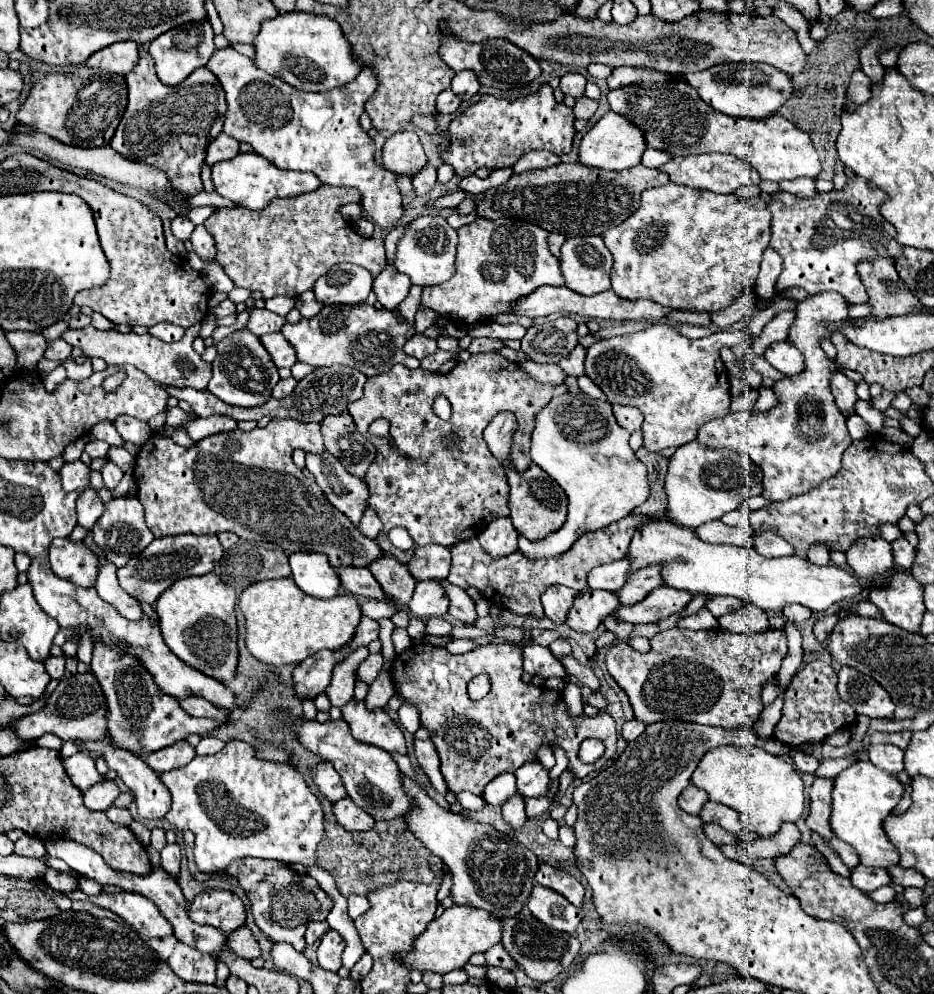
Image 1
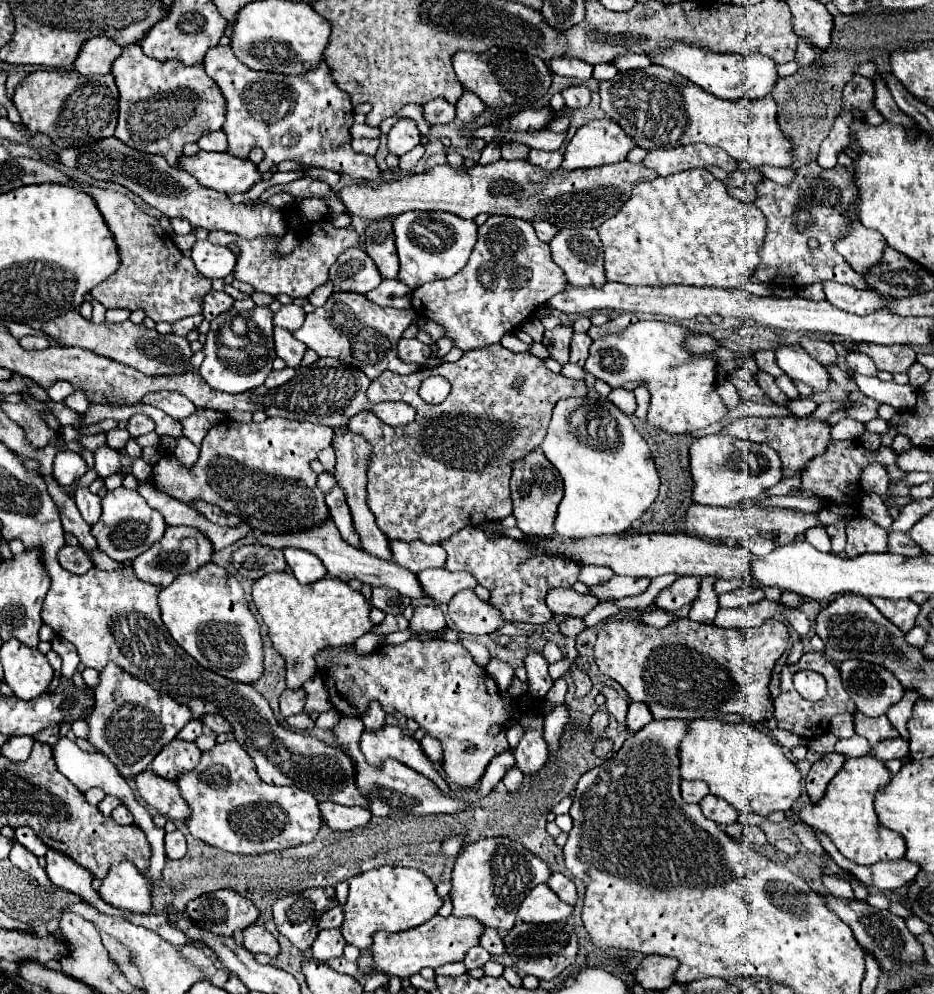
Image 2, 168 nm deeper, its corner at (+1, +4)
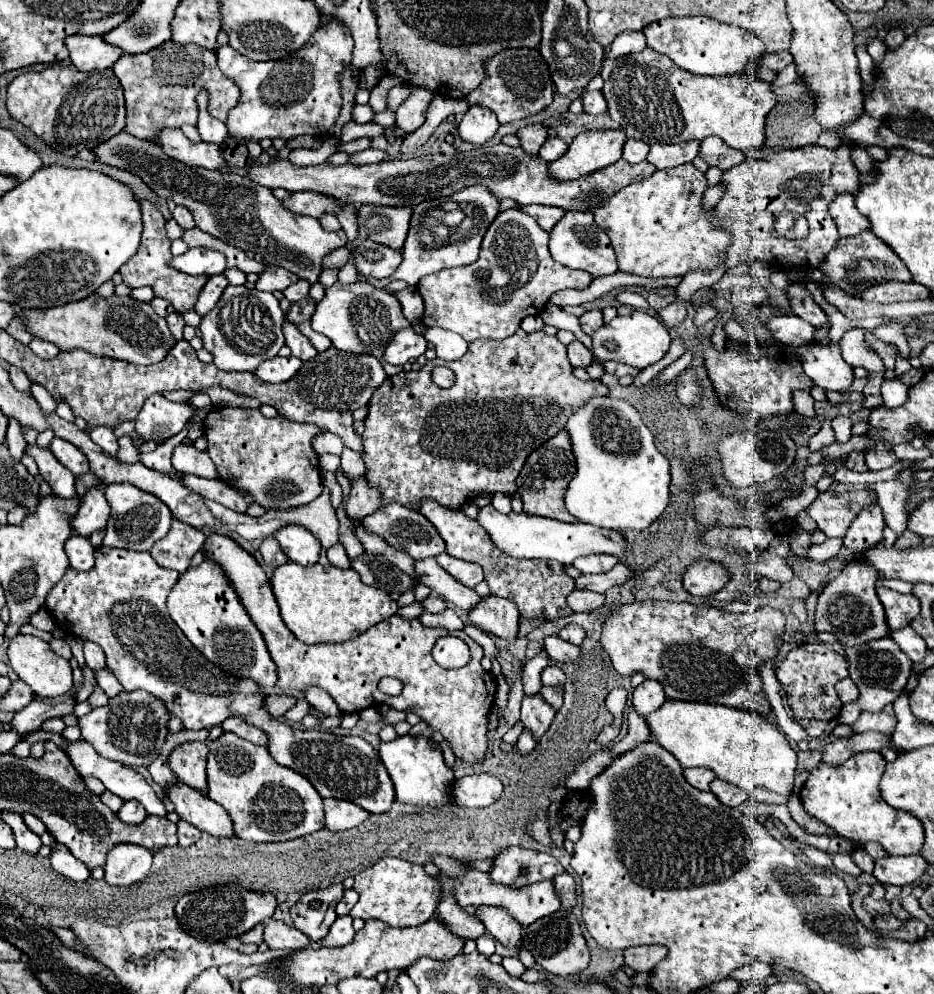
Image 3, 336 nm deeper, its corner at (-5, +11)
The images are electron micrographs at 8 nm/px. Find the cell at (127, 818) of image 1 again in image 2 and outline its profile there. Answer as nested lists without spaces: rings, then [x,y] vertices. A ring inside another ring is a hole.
[[[119,805],[119,807],[111,813],[111,817],[113,817],[119,825],[131,825],[131,823],[133,823],[133,819],[131,819],[131,811],[129,811],[127,807],[123,807],[123,805]]]

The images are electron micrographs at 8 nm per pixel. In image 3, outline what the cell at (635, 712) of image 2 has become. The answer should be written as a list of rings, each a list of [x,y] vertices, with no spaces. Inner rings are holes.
[[[643,680],[643,684],[639,684],[633,692],[633,708],[645,716],[653,710],[657,710],[663,702],[665,702],[665,692],[661,688],[661,684],[657,684],[657,680]]]

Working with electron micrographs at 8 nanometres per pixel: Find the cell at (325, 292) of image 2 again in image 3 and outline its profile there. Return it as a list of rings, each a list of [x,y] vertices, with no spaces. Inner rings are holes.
[[[355,248],[351,250],[349,261],[343,266],[343,270],[339,272],[339,282],[357,282],[359,280],[359,274],[357,274],[357,268],[354,264],[354,255]]]

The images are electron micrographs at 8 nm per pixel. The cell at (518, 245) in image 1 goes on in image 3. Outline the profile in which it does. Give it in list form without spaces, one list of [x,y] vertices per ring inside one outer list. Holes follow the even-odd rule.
[[[519,208],[503,210],[497,216],[497,220],[489,226],[489,232],[483,238],[481,254],[477,262],[469,266],[461,266],[461,268],[441,270],[437,274],[429,274],[419,280],[417,290],[425,302],[425,312],[423,312],[421,322],[427,328],[435,326],[435,328],[457,332],[467,342],[473,342],[477,338],[501,340],[501,338],[511,336],[519,328],[525,316],[541,314],[551,294],[565,288],[587,288],[593,278],[583,270],[569,270],[567,266],[561,266],[559,262],[555,262],[549,254],[547,242],[549,242],[549,232],[545,232],[529,214],[521,212]]]

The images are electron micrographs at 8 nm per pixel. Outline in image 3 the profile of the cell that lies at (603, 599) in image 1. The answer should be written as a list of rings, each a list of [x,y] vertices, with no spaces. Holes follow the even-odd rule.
[[[567,624],[565,628],[561,628],[559,638],[567,640],[567,642],[571,642],[575,646],[579,646],[583,642],[583,638],[585,638],[585,630],[579,624]]]

